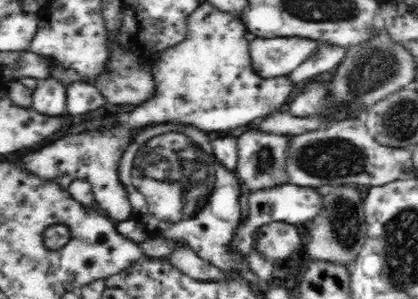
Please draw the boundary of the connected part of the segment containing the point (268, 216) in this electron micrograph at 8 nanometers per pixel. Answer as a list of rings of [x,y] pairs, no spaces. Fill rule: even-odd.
[[[291,183],[265,191],[248,192],[249,215],[244,218],[234,232],[229,250],[248,257],[253,246],[253,234],[260,226],[271,222],[285,221],[287,224],[306,226],[312,218],[320,213],[322,197],[317,188],[296,186]]]

